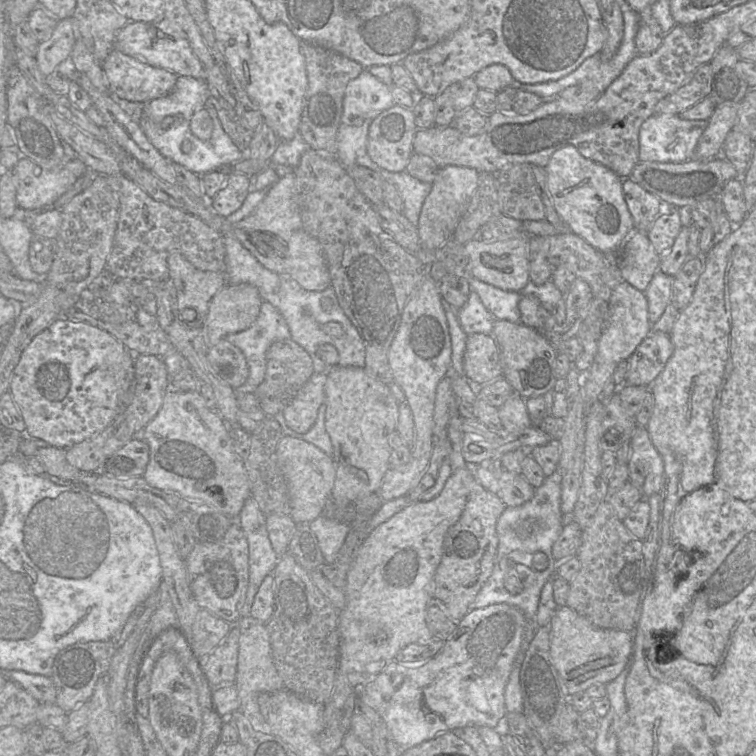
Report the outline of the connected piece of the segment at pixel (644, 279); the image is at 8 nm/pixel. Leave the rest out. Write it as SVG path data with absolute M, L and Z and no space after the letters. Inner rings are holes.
M634 231L618 250L618 266L624 282L644 292L659 271L658 254L644 232Z

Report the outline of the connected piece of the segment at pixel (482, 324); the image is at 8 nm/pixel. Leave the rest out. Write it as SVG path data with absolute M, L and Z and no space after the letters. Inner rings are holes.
M471 291L467 302L457 311L457 320L469 336L474 333L491 334L496 318L483 305L479 295Z

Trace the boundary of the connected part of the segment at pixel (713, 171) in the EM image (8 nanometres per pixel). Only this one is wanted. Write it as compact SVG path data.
M722 157L710 161L690 159L684 163L639 162L627 179L638 184L661 202L673 208L690 208L694 204L716 198L725 184L738 178L735 168Z

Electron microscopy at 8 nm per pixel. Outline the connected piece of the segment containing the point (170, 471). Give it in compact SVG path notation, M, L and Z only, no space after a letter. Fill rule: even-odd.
M185 391L185 392L166 392L161 408L155 417L142 429L140 430L135 439L141 440L147 443L149 446L149 462L146 467L146 470L143 474L143 478L153 487L166 492L175 493L179 496L185 497L189 500L196 501L198 503L203 503L207 507L216 509L217 512L228 515L232 518L238 518L239 513L241 512L245 502L250 498L250 481L247 474L245 461L239 456L236 452L233 442L230 438L229 432L233 425L227 424L216 412L207 406L206 399L197 391Z

